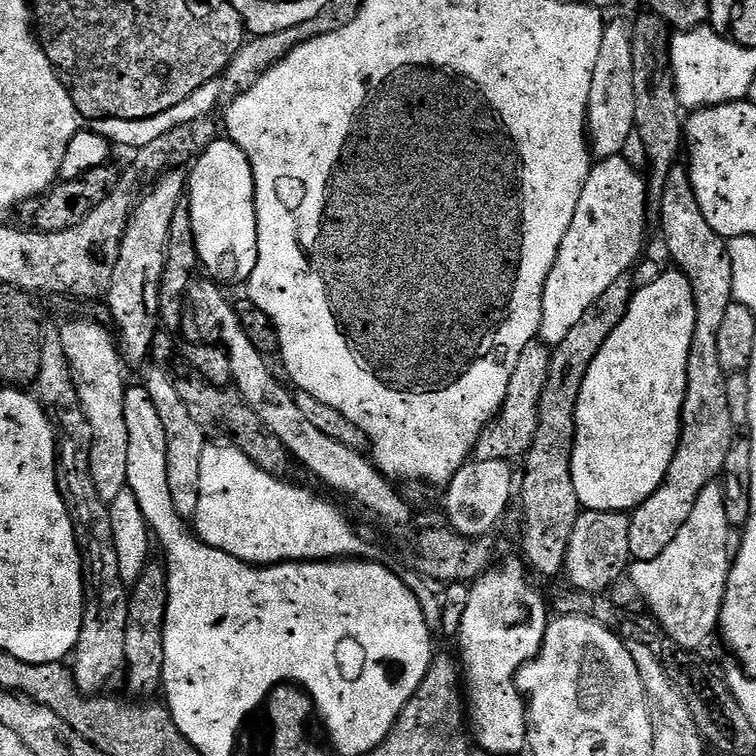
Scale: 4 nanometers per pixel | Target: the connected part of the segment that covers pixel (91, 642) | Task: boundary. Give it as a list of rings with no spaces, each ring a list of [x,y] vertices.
[[[45,331],[40,349],[42,358],[34,392],[56,427],[56,485],[72,519],[74,534],[80,547],[80,561],[84,571],[84,599],[87,601],[84,606],[82,630],[74,649],[76,664],[73,663],[71,669],[81,692],[100,694],[105,691],[104,683],[124,667],[130,588],[118,570],[116,526],[110,522],[109,505],[98,494],[94,478],[90,478],[92,435],[86,422],[86,414],[82,411],[78,390],[72,381],[72,367],[66,358],[59,331]]]

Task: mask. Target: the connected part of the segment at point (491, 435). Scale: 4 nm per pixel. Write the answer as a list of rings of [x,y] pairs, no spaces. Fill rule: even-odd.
[[[543,342],[528,344],[522,354],[518,354],[514,374],[510,374],[504,405],[500,408],[499,416],[482,430],[474,449],[475,459],[516,462],[528,455],[538,428],[538,402],[542,402],[542,390],[546,390],[551,361],[552,348]]]

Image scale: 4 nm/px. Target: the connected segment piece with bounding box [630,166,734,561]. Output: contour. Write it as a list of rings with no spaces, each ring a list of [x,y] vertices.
[[[677,166],[670,170],[670,178],[666,182],[664,192],[658,201],[660,207],[660,228],[664,231],[664,244],[672,255],[675,267],[690,282],[694,294],[696,307],[696,321],[694,334],[690,342],[690,358],[688,359],[688,377],[686,378],[686,394],[680,415],[680,441],[676,447],[674,458],[670,462],[670,470],[666,470],[664,481],[631,513],[630,522],[630,554],[633,561],[653,560],[678,538],[678,530],[686,526],[686,518],[694,514],[694,506],[698,502],[698,494],[706,490],[708,484],[713,483],[723,473],[727,452],[734,439],[734,425],[730,418],[730,405],[726,402],[726,373],[718,362],[718,330],[726,310],[733,304],[731,283],[733,271],[730,266],[730,257],[727,253],[728,241],[706,222],[702,214],[702,206],[698,206],[698,198],[694,194],[694,186],[688,177],[687,167]]]

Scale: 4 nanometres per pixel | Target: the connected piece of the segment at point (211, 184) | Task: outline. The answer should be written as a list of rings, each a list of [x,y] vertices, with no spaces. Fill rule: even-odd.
[[[227,138],[209,139],[202,151],[195,157],[186,180],[186,199],[189,204],[196,254],[209,277],[221,286],[227,284],[247,285],[254,274],[254,266],[258,266],[258,226],[256,225],[256,187],[254,174],[246,154],[235,142]]]

